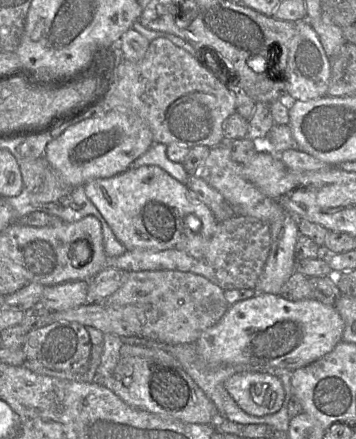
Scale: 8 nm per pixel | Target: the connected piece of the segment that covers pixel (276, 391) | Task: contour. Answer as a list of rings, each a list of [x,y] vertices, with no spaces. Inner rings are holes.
[[[235,373],[224,382],[224,387],[237,405],[253,416],[277,412],[285,398],[281,381],[268,373]]]

